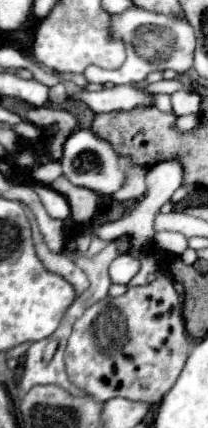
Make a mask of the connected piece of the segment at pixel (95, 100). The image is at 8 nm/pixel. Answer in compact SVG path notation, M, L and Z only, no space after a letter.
M115 85L101 91L75 91L73 95L69 95L69 99L89 105L93 113L129 111L141 105L153 105L153 97L133 85Z

